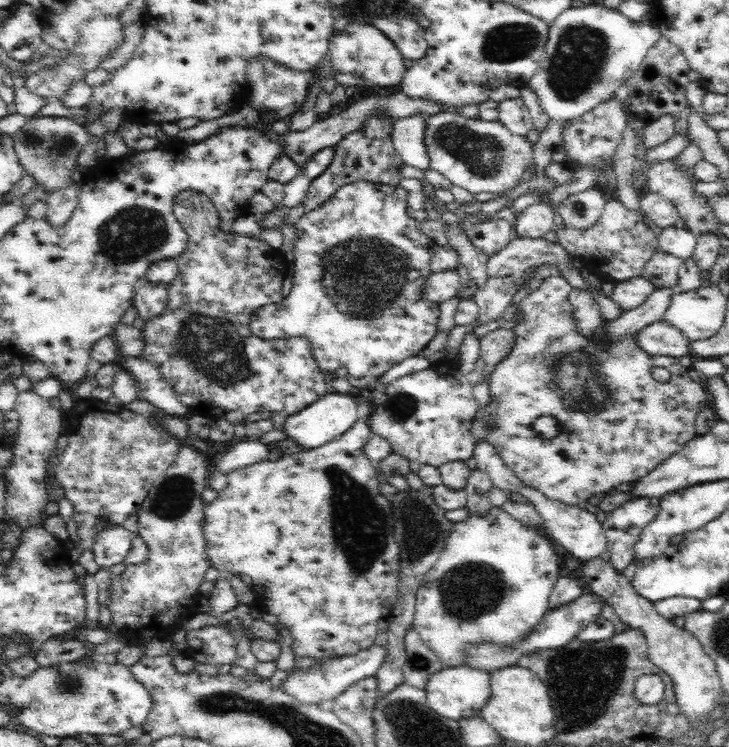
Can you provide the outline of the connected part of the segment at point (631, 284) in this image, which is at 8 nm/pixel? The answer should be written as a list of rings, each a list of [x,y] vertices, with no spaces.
[[[636,276],[622,280],[622,282],[615,282],[609,298],[618,306],[618,311],[624,313],[637,308],[640,304],[644,304],[644,301],[654,290],[654,286],[650,282]]]

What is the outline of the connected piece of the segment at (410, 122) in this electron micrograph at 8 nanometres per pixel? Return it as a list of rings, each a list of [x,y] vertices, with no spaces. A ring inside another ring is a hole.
[[[416,113],[394,121],[392,142],[404,164],[429,168],[429,156],[424,142],[428,118],[426,113]]]

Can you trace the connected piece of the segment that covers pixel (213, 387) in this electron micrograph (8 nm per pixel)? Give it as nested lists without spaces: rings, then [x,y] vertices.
[[[183,190],[177,192],[173,198],[173,215],[180,224],[182,230],[187,234],[188,246],[186,250],[178,256],[175,260],[178,264],[177,276],[168,285],[168,300],[165,302],[164,312],[160,312],[158,316],[152,316],[150,320],[144,322],[140,335],[143,342],[141,348],[141,357],[147,360],[152,366],[156,367],[164,381],[168,383],[168,387],[174,391],[174,397],[188,408],[189,413],[192,415],[204,416],[206,418],[215,419],[221,418],[230,422],[232,426],[245,425],[246,418],[254,412],[272,412],[272,414],[284,414],[284,416],[292,416],[300,410],[304,410],[316,400],[320,400],[326,394],[329,394],[329,375],[318,367],[318,361],[312,353],[312,343],[308,336],[288,337],[281,339],[264,340],[259,336],[252,335],[250,331],[250,322],[252,314],[265,304],[278,304],[284,300],[283,296],[283,281],[291,271],[290,262],[284,257],[284,254],[278,250],[278,260],[272,256],[272,248],[260,236],[244,236],[232,232],[220,232],[217,227],[217,212],[212,204],[212,201],[202,193],[197,193],[193,190]]]

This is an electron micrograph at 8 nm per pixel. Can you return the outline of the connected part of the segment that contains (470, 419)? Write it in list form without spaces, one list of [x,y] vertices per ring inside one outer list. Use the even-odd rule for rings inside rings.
[[[436,364],[435,366],[429,366],[426,369],[420,370],[415,373],[411,373],[398,378],[395,382],[392,382],[386,388],[386,395],[382,395],[380,398],[375,398],[374,412],[372,412],[372,418],[370,418],[370,429],[375,435],[384,437],[394,445],[394,453],[399,452],[404,456],[407,456],[409,460],[417,460],[420,464],[430,464],[439,467],[445,462],[453,460],[464,461],[473,456],[474,435],[472,435],[472,424],[476,418],[476,412],[479,410],[478,402],[473,396],[473,385],[470,384],[469,380],[466,379],[466,375],[460,371],[458,366],[454,366],[450,369],[450,366]]]

